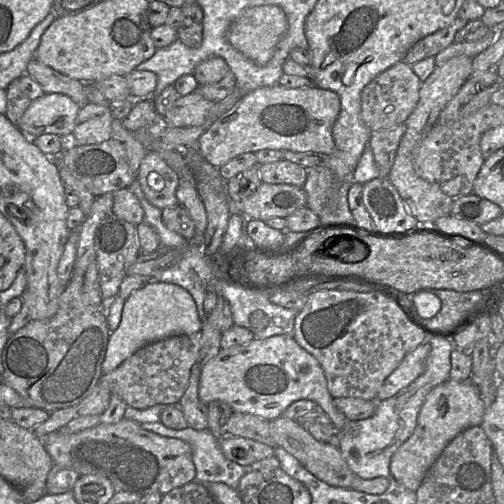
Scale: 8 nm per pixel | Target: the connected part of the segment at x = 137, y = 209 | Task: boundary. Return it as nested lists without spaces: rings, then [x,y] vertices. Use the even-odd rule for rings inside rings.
[[[120,189],[96,197],[106,208],[106,215],[138,225],[144,222],[144,211],[138,198],[128,189]]]

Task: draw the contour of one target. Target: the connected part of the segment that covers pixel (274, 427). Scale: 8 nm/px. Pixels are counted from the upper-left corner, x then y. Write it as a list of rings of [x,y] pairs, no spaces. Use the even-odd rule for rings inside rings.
[[[280,416],[270,420],[270,430],[276,446],[281,446],[286,449],[295,456],[308,471],[331,486],[348,488],[371,494],[383,493],[388,487],[386,478],[363,479],[356,475],[342,457],[340,448],[331,445],[329,442],[318,441],[296,420]]]

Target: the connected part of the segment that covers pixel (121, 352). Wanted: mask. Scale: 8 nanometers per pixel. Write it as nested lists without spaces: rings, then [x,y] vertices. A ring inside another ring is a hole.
[[[157,282],[133,291],[125,300],[121,322],[118,328],[111,332],[108,340],[105,359],[102,363],[102,374],[108,374],[120,366],[127,358],[136,353],[139,349],[160,340],[172,336],[190,335],[201,331],[203,322],[199,316],[196,303],[192,295],[176,284]]]

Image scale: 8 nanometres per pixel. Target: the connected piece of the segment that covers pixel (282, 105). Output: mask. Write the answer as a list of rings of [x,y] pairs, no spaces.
[[[280,84],[261,87],[246,94],[233,108],[217,119],[199,138],[198,149],[204,159],[216,168],[222,167],[240,154],[256,153],[262,149],[291,150],[326,156],[335,150],[332,128],[339,112],[340,98],[331,90],[315,85],[303,88],[286,88]]]

